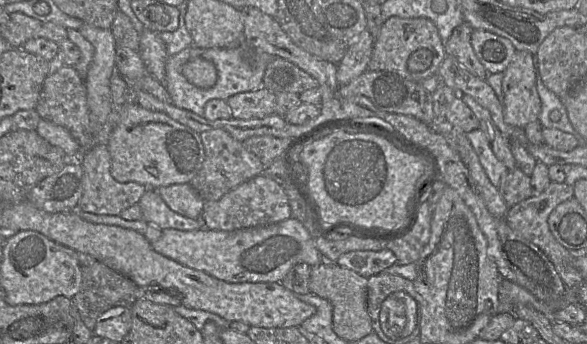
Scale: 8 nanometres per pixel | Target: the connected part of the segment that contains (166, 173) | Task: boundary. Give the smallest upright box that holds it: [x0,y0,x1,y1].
[106,104,205,189]

